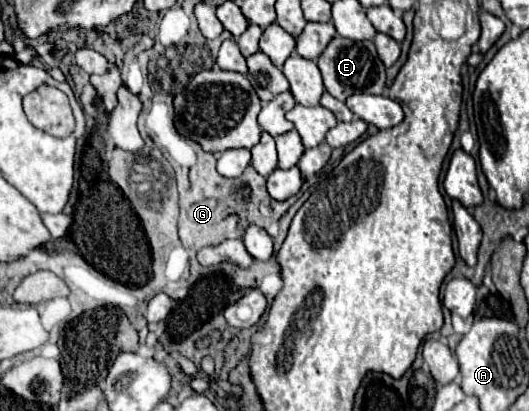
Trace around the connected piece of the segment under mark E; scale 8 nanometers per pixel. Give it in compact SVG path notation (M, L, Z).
M334 36L330 44L324 48L324 52L318 58L318 68L324 78L324 88L328 94L332 94L336 100L344 102L350 94L364 92L364 94L382 94L384 92L384 82L386 82L386 72L384 64L376 54L376 46L370 40L364 42L354 42L348 38Z

